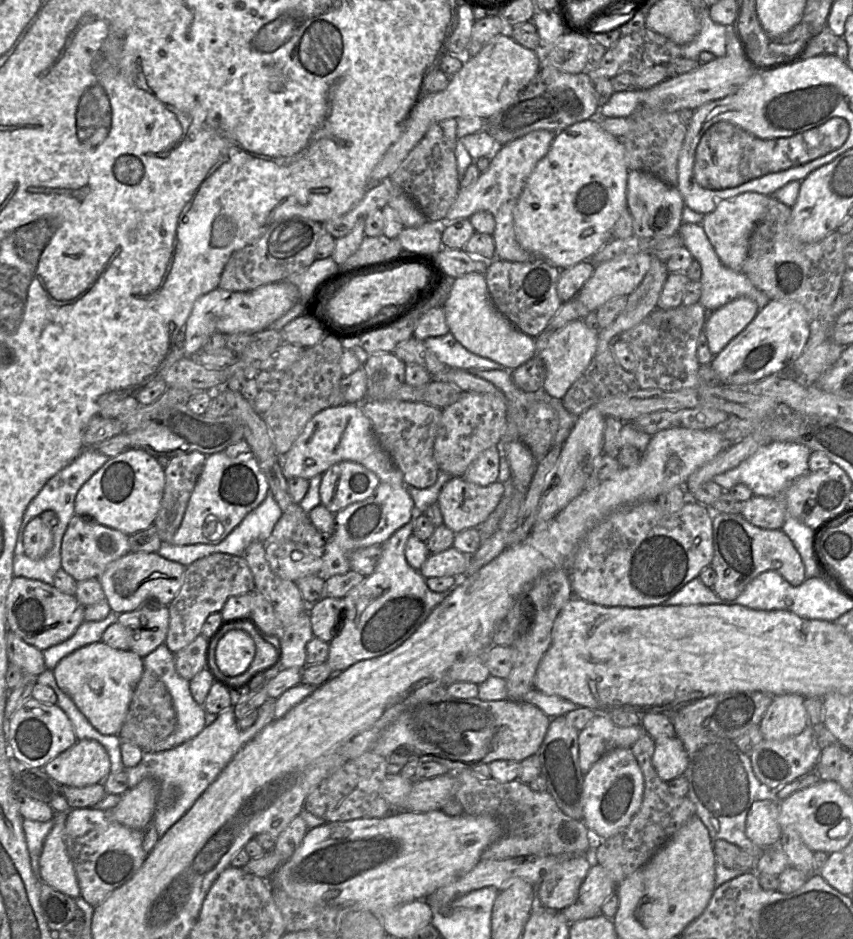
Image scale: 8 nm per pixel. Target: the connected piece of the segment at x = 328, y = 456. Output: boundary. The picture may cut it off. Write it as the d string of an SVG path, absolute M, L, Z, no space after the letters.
M343 404L335 407L328 407L315 414L307 422L289 451L281 457L283 472L287 480L293 477L302 477L310 480L317 474L324 474L328 468L338 462L353 461L374 472L378 476L380 482L388 483L393 486L405 486L402 472L396 467L390 456L380 445L372 424L363 413L360 404Z

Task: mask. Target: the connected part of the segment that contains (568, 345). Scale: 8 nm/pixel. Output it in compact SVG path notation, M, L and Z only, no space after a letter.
M576 319L548 338L543 349L538 355L543 361L546 369L545 380L542 389L554 398L562 399L569 387L586 370L596 354L599 330L589 328L583 319Z

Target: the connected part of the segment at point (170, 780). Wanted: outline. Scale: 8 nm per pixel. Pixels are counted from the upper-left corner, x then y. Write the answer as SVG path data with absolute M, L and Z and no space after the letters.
M268 698L257 709L256 722L246 730L239 729L234 707L231 706L222 711L213 723L206 725L194 738L166 751L143 753L138 765L124 769L128 777L129 788L135 787L145 778L153 778L158 782L159 795L154 825L159 837L162 837L193 806L239 749L275 720L275 700Z

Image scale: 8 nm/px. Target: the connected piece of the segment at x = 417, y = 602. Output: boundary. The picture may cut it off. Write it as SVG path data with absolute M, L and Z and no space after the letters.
M413 519L396 530L382 545L381 557L372 574L366 576L345 595L341 625L337 635L329 643L326 662L334 673L342 672L351 665L365 659L384 655L407 640L427 619L431 611L443 601L448 592L433 592L426 584L426 578L413 569L405 558L405 545L413 532Z

